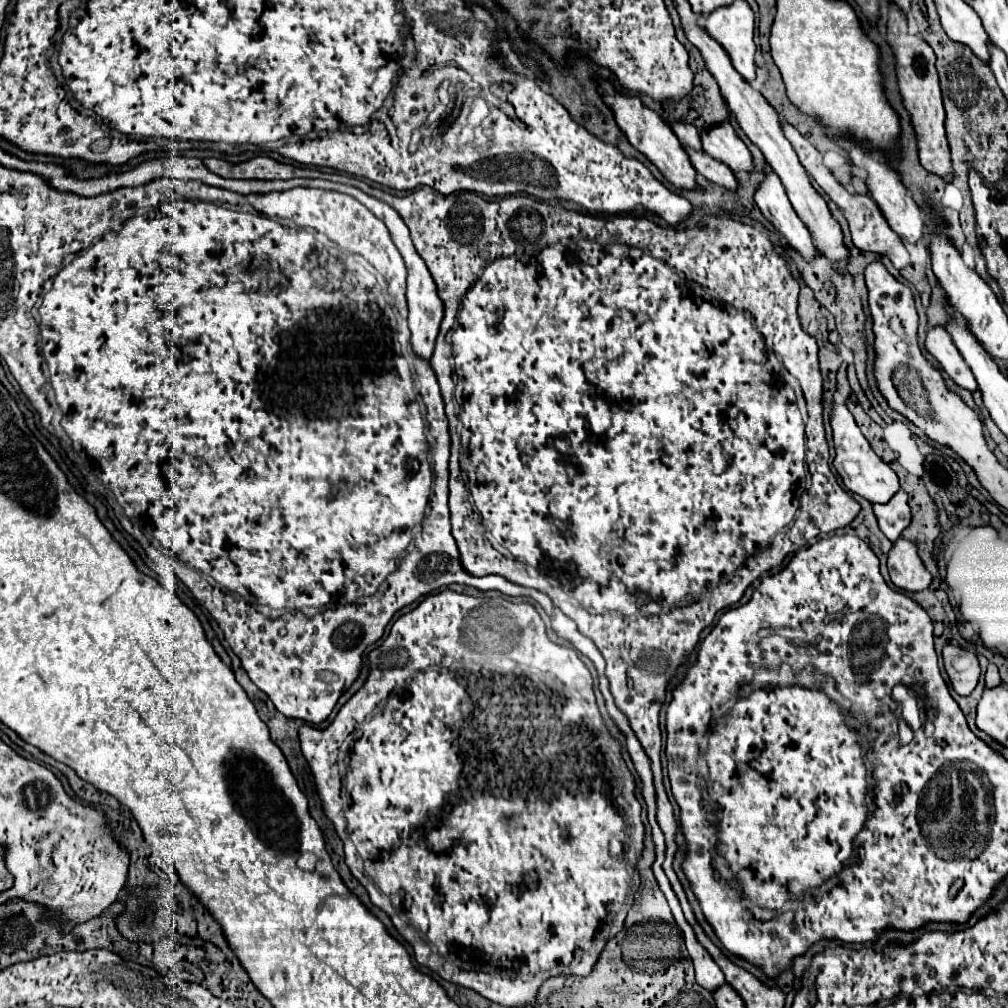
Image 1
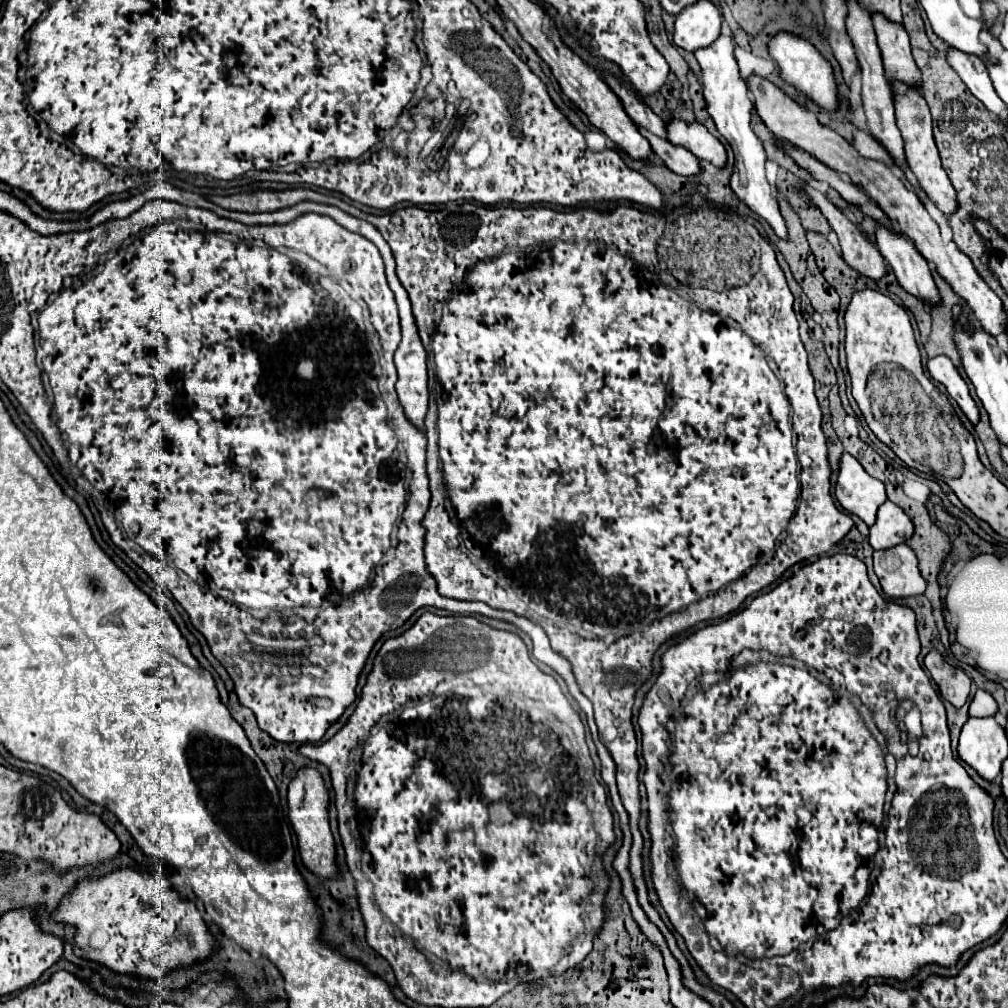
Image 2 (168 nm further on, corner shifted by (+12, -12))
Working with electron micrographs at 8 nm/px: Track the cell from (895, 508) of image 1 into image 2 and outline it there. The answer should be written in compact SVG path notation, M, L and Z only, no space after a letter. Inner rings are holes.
M885 501L879 507L877 521L869 529L869 543L873 549L891 549L905 543L913 535L913 523L909 515L895 503Z

